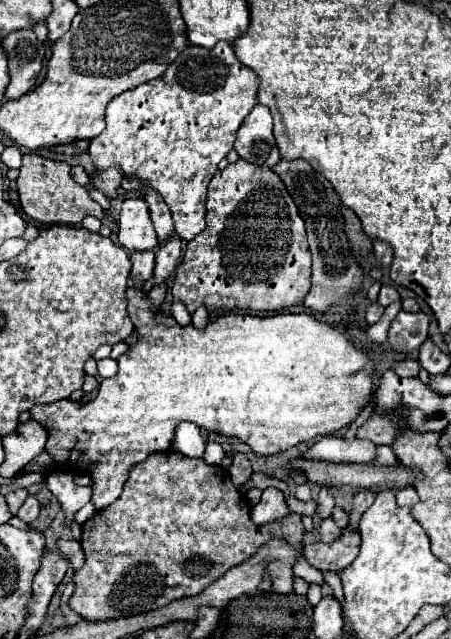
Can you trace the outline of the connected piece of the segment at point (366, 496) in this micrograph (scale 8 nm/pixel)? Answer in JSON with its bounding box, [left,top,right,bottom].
[348,492,374,532]

